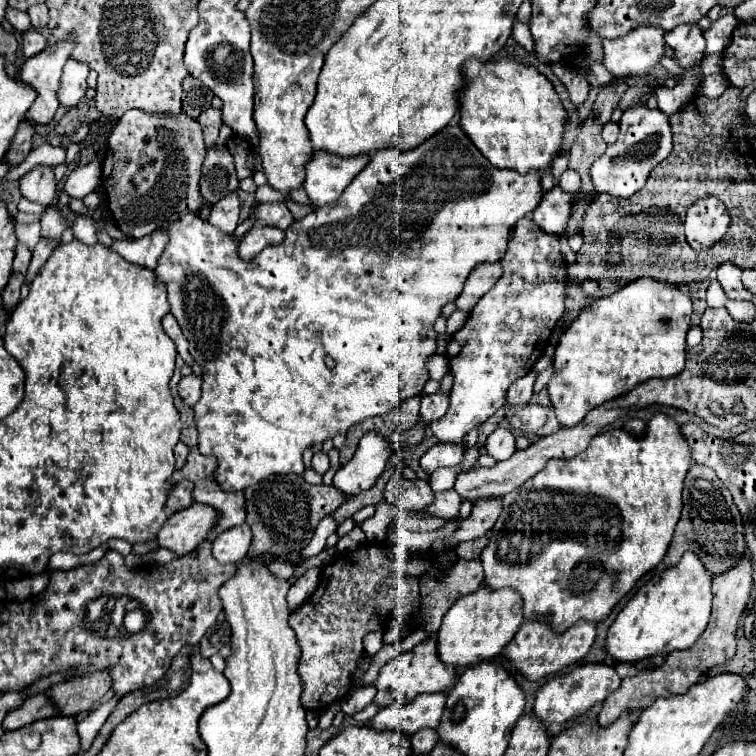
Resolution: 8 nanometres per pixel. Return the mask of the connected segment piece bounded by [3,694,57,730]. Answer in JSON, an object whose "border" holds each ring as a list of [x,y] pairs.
{"border":[[[37,694],[37,696],[29,696],[19,708],[13,708],[7,712],[7,716],[3,718],[3,728],[5,730],[19,730],[23,726],[29,726],[35,720],[43,720],[43,718],[51,718],[55,716],[57,710],[55,706],[47,700],[45,694]]]}

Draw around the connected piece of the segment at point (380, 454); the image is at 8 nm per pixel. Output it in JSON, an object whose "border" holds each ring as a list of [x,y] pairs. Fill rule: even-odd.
{"border":[[[367,432],[367,436],[359,440],[353,460],[349,460],[347,466],[341,466],[333,476],[333,486],[351,496],[369,490],[389,464],[391,456],[393,446],[389,438],[379,432]]]}

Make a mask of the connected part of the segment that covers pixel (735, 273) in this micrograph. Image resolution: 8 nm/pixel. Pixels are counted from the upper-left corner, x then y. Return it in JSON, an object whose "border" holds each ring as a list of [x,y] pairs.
{"border":[[[727,262],[727,264],[721,264],[719,266],[719,272],[717,272],[717,280],[719,284],[723,286],[727,298],[743,298],[743,300],[751,300],[751,294],[743,288],[741,284],[741,268]]]}

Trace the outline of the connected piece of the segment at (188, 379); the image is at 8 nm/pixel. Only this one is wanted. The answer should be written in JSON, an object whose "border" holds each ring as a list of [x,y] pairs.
{"border":[[[195,374],[181,378],[177,384],[177,392],[187,406],[193,406],[201,398],[201,378]]]}

